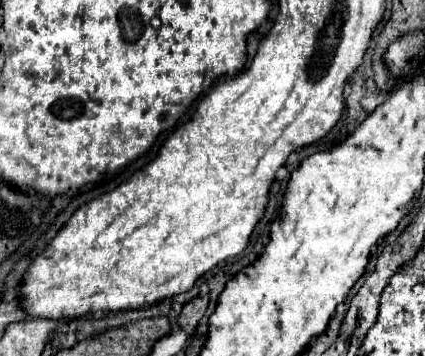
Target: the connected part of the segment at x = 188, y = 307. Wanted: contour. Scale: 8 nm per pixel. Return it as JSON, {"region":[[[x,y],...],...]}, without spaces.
{"region":[[[197,295],[193,301],[185,303],[183,305],[183,311],[181,315],[177,317],[177,323],[181,329],[185,329],[189,335],[195,331],[199,319],[203,317],[205,309],[207,309],[207,303],[209,303],[209,295]]]}

